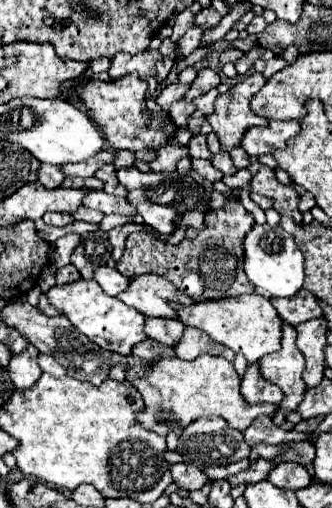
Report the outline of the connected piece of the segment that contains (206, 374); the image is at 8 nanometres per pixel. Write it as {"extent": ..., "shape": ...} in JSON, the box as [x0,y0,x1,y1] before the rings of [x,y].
{"extent":[111,353,279,435],"shape":[[[115,353],[111,363],[119,363],[123,359],[131,365],[131,369],[127,371],[129,381],[135,385],[135,389],[139,389],[145,401],[145,409],[137,415],[137,419],[145,429],[155,431],[159,435],[167,435],[173,427],[187,427],[201,415],[217,415],[225,419],[233,429],[245,431],[259,415],[275,417],[275,413],[279,411],[279,405],[275,403],[249,405],[247,401],[243,401],[239,393],[241,377],[237,377],[233,363],[223,357],[199,355],[195,361],[183,361],[179,357],[173,357],[159,359],[155,365],[143,367],[137,357],[123,357]]]}

